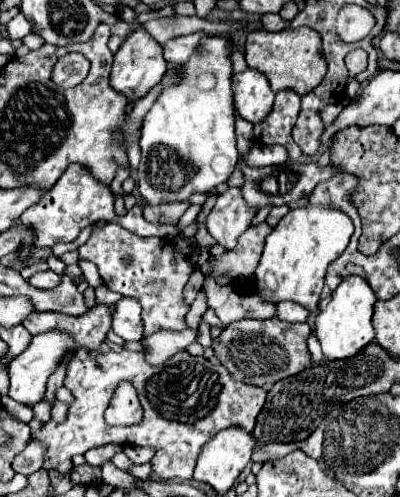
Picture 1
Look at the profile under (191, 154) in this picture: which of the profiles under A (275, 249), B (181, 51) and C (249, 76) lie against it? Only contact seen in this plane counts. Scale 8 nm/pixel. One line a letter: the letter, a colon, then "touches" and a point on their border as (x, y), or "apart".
A: apart
B: touches (192, 53)
C: touches (233, 94)

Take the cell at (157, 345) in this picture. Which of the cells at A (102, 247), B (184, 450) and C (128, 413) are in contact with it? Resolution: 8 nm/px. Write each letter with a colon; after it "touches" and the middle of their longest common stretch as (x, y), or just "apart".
A: touches (165, 330)
B: touches (160, 363)
C: apart

